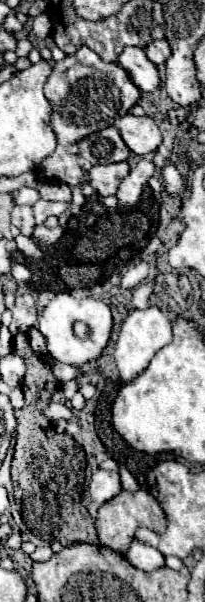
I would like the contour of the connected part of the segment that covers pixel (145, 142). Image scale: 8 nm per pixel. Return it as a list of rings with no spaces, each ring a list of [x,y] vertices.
[[[127,113],[115,120],[115,127],[130,151],[137,155],[153,153],[161,145],[161,133],[151,117],[135,117]]]

